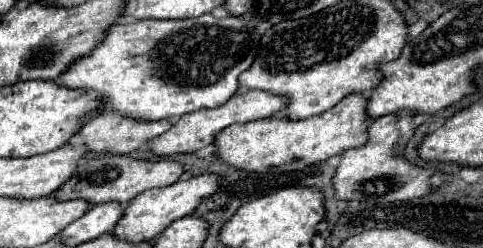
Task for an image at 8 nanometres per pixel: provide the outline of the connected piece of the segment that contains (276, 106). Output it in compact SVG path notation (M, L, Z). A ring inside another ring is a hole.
M247 90L245 94L235 94L231 100L227 100L223 106L219 108L203 108L199 112L191 112L191 114L183 114L183 118L179 118L167 132L163 132L161 136L157 136L149 146L151 152L155 156L173 156L173 154L181 154L181 152L197 152L205 146L209 146L217 132L221 132L223 128L235 124L235 122L251 122L251 120L261 120L273 114L283 112L283 106L287 106L287 98L279 98L275 94L267 94L261 90Z

